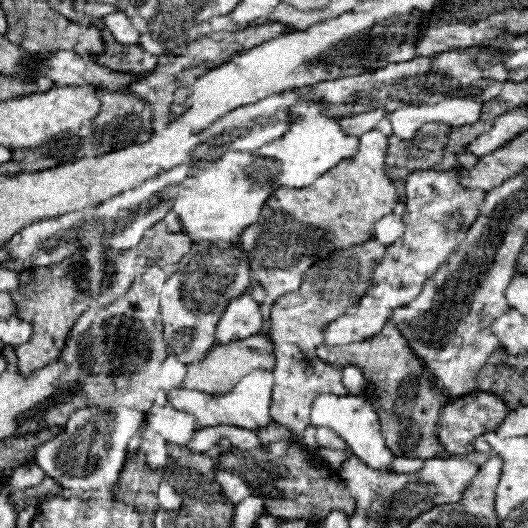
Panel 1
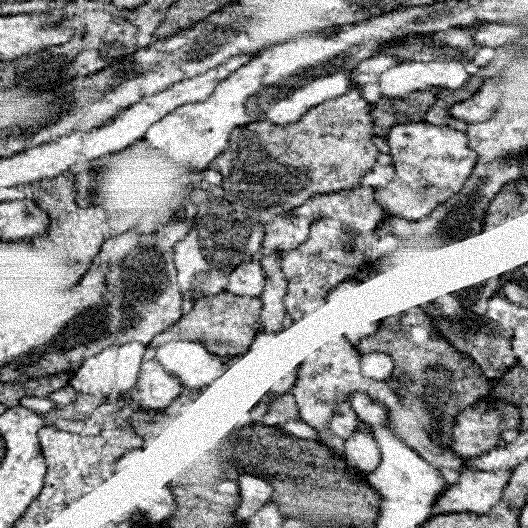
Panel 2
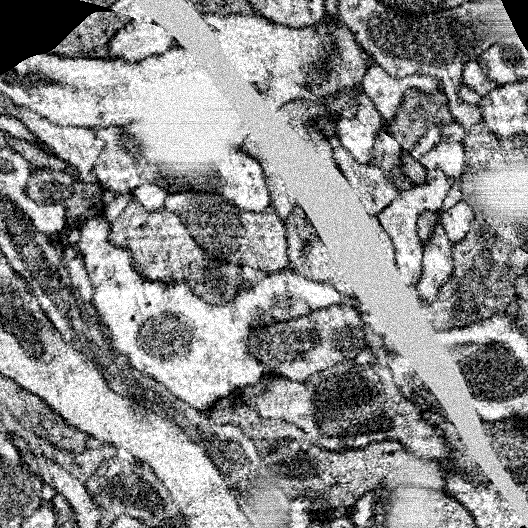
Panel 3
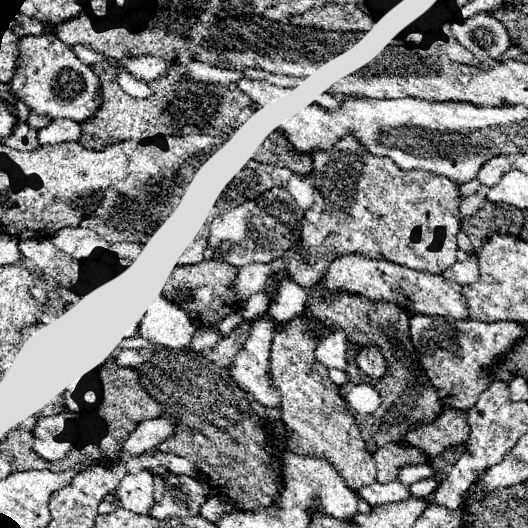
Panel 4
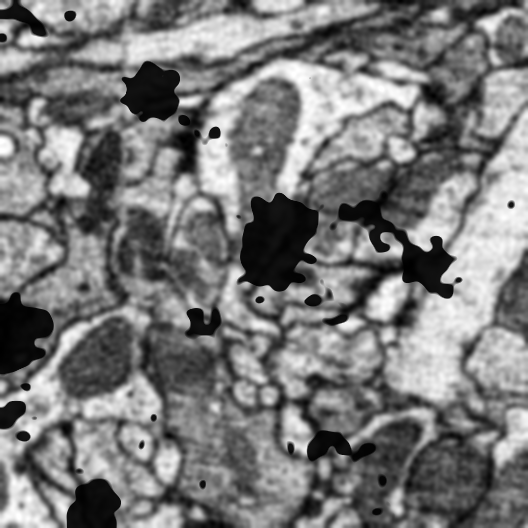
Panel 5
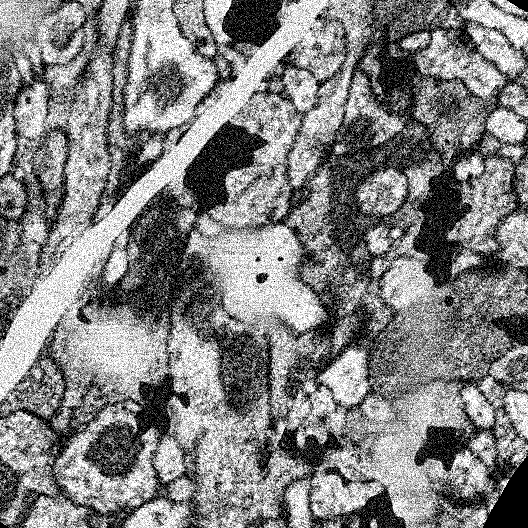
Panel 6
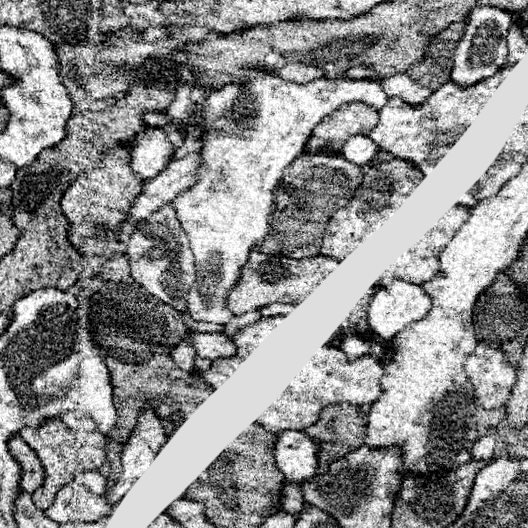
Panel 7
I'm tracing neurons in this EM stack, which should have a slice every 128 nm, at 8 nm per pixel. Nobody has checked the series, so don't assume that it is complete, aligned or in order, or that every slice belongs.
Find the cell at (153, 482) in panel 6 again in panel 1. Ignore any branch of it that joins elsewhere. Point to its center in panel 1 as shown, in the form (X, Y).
(4, 280)

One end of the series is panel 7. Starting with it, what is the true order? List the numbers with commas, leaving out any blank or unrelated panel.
7, 5, 3, 1, 2, 4, 6

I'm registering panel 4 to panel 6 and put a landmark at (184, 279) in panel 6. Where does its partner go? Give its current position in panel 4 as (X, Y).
(256, 168)

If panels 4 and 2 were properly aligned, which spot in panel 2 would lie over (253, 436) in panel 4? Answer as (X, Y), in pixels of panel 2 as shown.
(332, 468)

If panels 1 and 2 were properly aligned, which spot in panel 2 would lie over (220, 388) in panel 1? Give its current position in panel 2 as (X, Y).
(225, 344)

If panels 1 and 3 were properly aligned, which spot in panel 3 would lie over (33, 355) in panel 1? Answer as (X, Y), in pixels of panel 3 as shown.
(385, 473)

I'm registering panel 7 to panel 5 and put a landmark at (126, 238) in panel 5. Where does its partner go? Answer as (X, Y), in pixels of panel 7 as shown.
(76, 214)

